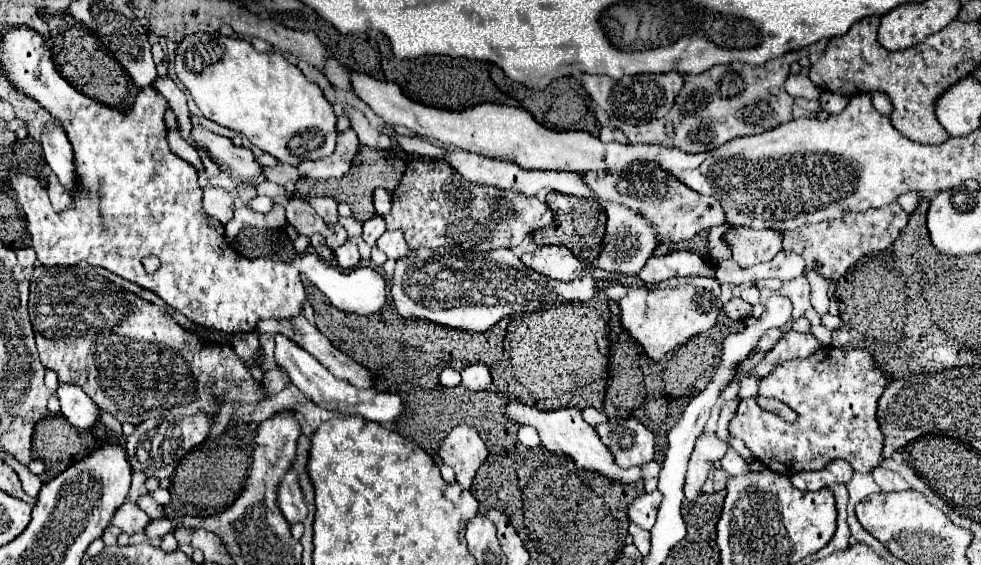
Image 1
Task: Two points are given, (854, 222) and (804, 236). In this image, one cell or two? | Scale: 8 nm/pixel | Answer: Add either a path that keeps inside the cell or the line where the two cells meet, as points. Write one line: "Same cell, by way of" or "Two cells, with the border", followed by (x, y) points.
Same cell, by way of (814, 236)

